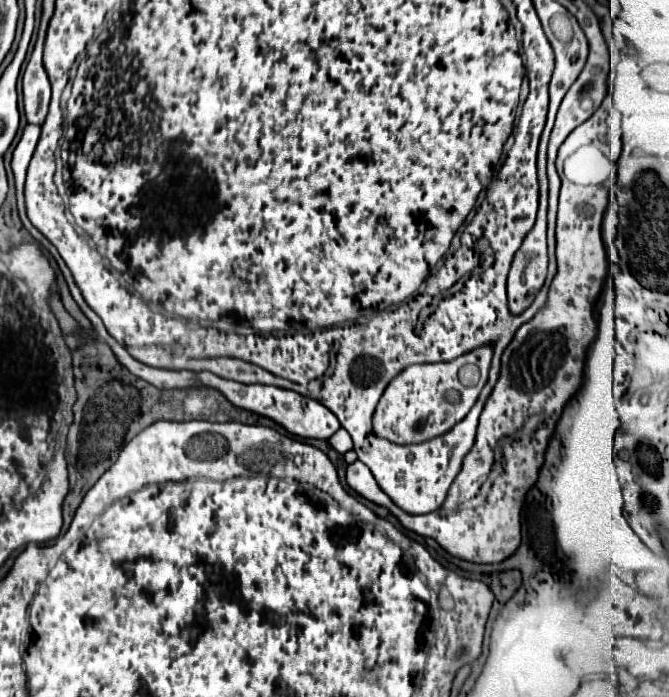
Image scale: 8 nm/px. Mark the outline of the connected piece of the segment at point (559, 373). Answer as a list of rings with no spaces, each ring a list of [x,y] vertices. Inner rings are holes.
[[[559,151],[559,159],[557,159],[557,173],[561,177],[559,211],[557,211],[557,265],[559,265],[559,269],[551,283],[547,305],[541,311],[537,311],[537,315],[531,321],[527,321],[521,329],[517,329],[513,341],[507,345],[505,353],[501,355],[499,379],[497,379],[489,399],[485,401],[485,409],[481,411],[473,451],[469,451],[465,455],[461,473],[453,481],[453,487],[449,487],[445,505],[433,513],[427,513],[427,515],[409,515],[403,509],[399,509],[379,489],[371,471],[361,461],[355,461],[347,467],[347,485],[357,495],[361,495],[363,499],[367,499],[375,505],[389,509],[389,513],[395,515],[405,529],[409,529],[421,537],[435,539],[449,555],[459,557],[463,561],[471,561],[471,563],[501,563],[517,551],[517,547],[521,543],[521,509],[523,509],[525,495],[539,477],[539,469],[545,459],[547,443],[555,431],[555,425],[561,417],[565,403],[579,391],[579,387],[583,383],[583,367],[585,367],[587,349],[597,335],[597,323],[593,319],[593,303],[595,303],[597,295],[601,293],[607,271],[609,271],[609,261],[607,261],[607,253],[605,253],[605,245],[603,245],[603,237],[601,237],[601,221],[603,221],[605,209],[609,205],[609,193],[611,193],[615,181],[609,179],[603,185],[589,185],[589,187],[575,185],[563,175],[563,161],[565,161],[565,151]],[[497,447],[505,447],[505,457],[515,457],[515,475],[509,481],[499,479],[499,481],[485,485],[485,481],[489,479],[493,465],[495,465]]]

